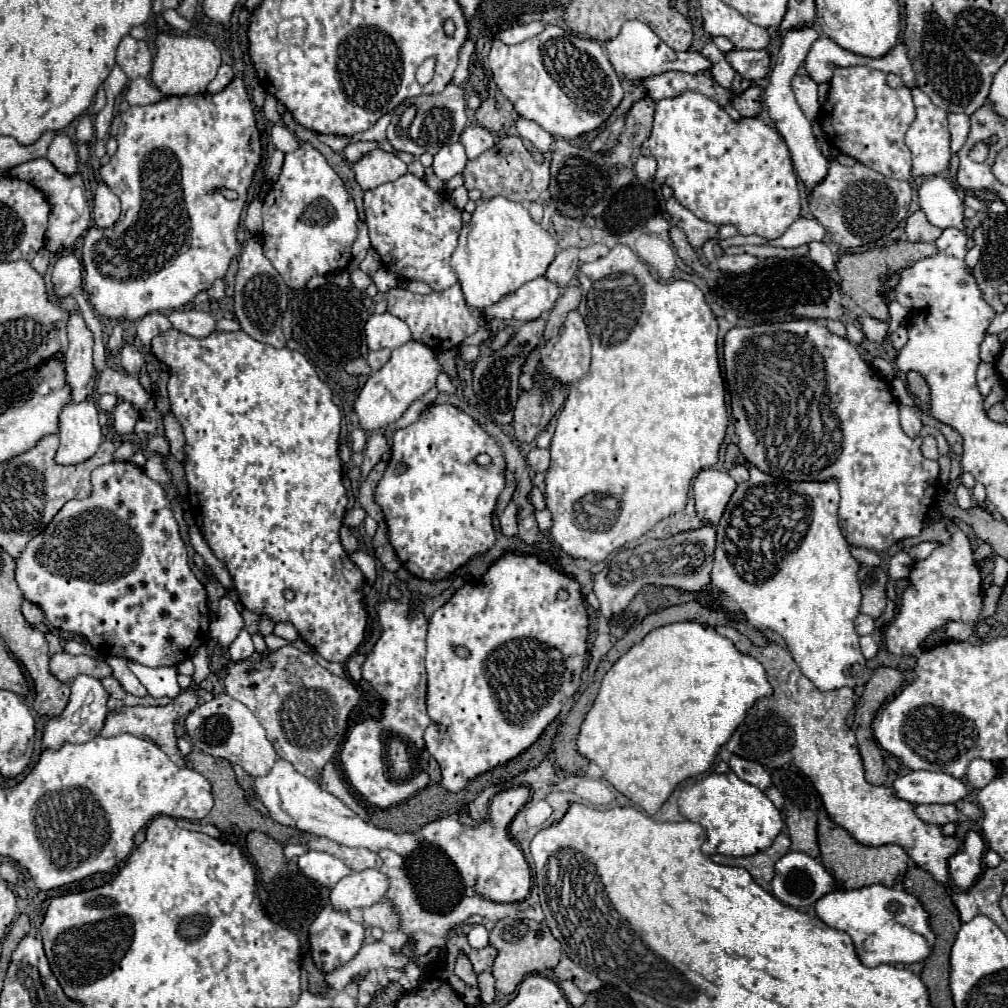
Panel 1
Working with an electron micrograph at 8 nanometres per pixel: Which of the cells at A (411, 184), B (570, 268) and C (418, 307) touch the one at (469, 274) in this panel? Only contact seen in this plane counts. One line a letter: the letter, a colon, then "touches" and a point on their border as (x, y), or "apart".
A: touches (453, 253)
B: touches (551, 262)
C: touches (465, 300)

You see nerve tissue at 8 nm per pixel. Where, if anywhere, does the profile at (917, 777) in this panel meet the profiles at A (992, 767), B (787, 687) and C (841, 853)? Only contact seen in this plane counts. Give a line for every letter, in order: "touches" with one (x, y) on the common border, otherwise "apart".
A: touches (967, 784)
B: touches (901, 798)
C: apart

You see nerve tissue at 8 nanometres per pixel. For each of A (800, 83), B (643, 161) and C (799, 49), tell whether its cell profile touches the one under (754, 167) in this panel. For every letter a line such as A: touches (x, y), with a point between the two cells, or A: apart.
A: apart
B: touches (655, 160)
C: touches (787, 147)

